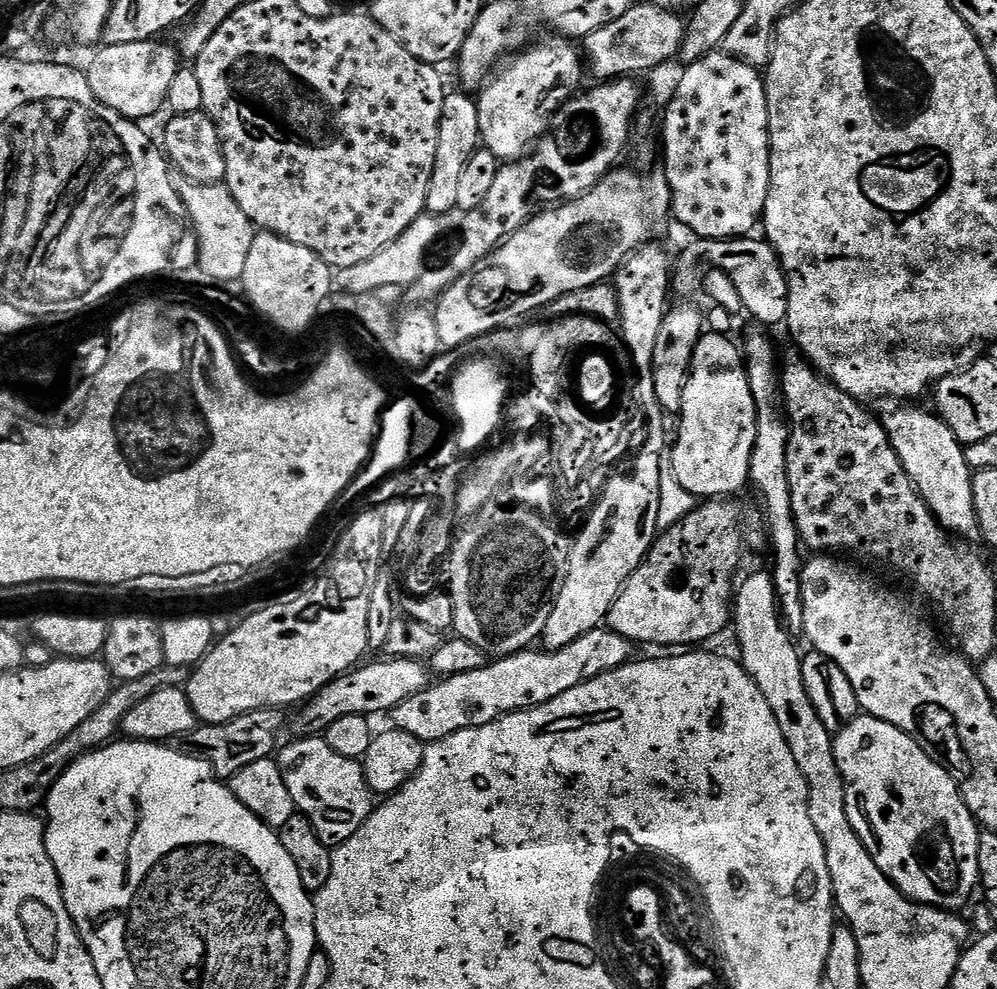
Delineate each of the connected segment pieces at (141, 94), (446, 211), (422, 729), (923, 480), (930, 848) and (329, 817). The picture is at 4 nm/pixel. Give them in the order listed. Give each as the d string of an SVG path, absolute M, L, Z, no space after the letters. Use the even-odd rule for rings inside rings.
M147 40L126 46L109 44L101 47L101 52L93 58L92 65L86 68L90 90L94 90L96 97L110 106L110 110L122 114L128 120L144 122L147 116L152 116L160 107L165 107L170 81L178 67L177 49L168 44L159 44Z
M449 91L442 102L442 118L438 126L438 154L434 158L434 174L430 174L430 190L426 190L426 209L433 216L447 216L457 211L458 190L466 162L481 147L478 126L478 103L467 91Z
M601 626L590 630L590 634L582 634L582 638L570 642L570 646L562 646L562 650L525 650L515 656L496 658L485 663L483 668L441 679L436 682L440 684L433 683L406 698L392 709L391 723L425 742L441 740L467 728L486 726L512 712L522 712L525 708L536 708L550 702L586 680L621 668L633 659L632 648L633 641L622 638L607 626Z
M900 406L897 412L888 412L882 416L882 423L910 482L916 488L916 493L926 502L926 506L934 514L934 518L944 527L945 532L956 538L963 538L965 541L972 542L980 536L980 523L978 514L974 506L974 486L972 485L973 471L966 462L964 453L965 445L961 444L960 439L946 426L946 422L931 411L923 412L916 406Z
M857 715L835 733L832 749L846 790L850 826L854 826L878 870L918 904L954 913L964 910L960 908L967 909L968 899L980 883L978 846L981 829L962 798L958 781L913 736L876 716Z
M296 738L279 749L278 763L282 770L282 778L286 778L286 787L290 789L290 798L294 798L297 813L305 816L316 831L328 842L348 840L368 820L374 807L374 794L368 789L364 777L364 765L360 760L351 760L334 750L323 738Z

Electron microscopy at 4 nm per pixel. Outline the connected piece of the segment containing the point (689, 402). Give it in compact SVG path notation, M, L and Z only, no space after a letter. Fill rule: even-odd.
M724 334L701 335L692 355L692 370L682 394L682 406L678 413L680 433L674 436L670 448L675 477L697 498L732 498L750 484L750 466L756 449L756 407L750 394L748 369L741 349L737 341L735 344L728 339L732 338Z

